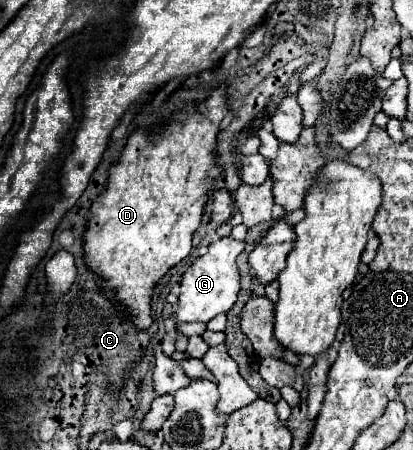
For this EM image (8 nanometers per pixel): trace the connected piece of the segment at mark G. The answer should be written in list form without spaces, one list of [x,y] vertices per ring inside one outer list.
[[[219,238],[209,244],[207,254],[193,260],[187,272],[181,276],[181,294],[179,294],[179,310],[175,312],[175,320],[183,322],[209,322],[217,314],[225,314],[237,300],[239,292],[239,272],[235,258],[243,252],[245,242],[233,238]]]

